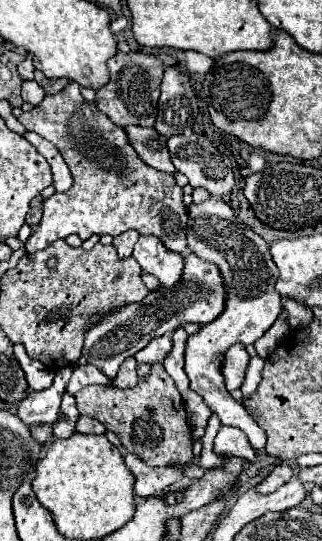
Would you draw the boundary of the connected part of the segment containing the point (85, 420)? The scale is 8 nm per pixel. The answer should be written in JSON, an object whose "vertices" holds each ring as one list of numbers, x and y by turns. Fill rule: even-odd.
{"vertices":[[80,415,78,421,76,421,76,431,84,433,84,435,102,435,106,429,100,421,96,421,92,417,86,417,86,415]]}

